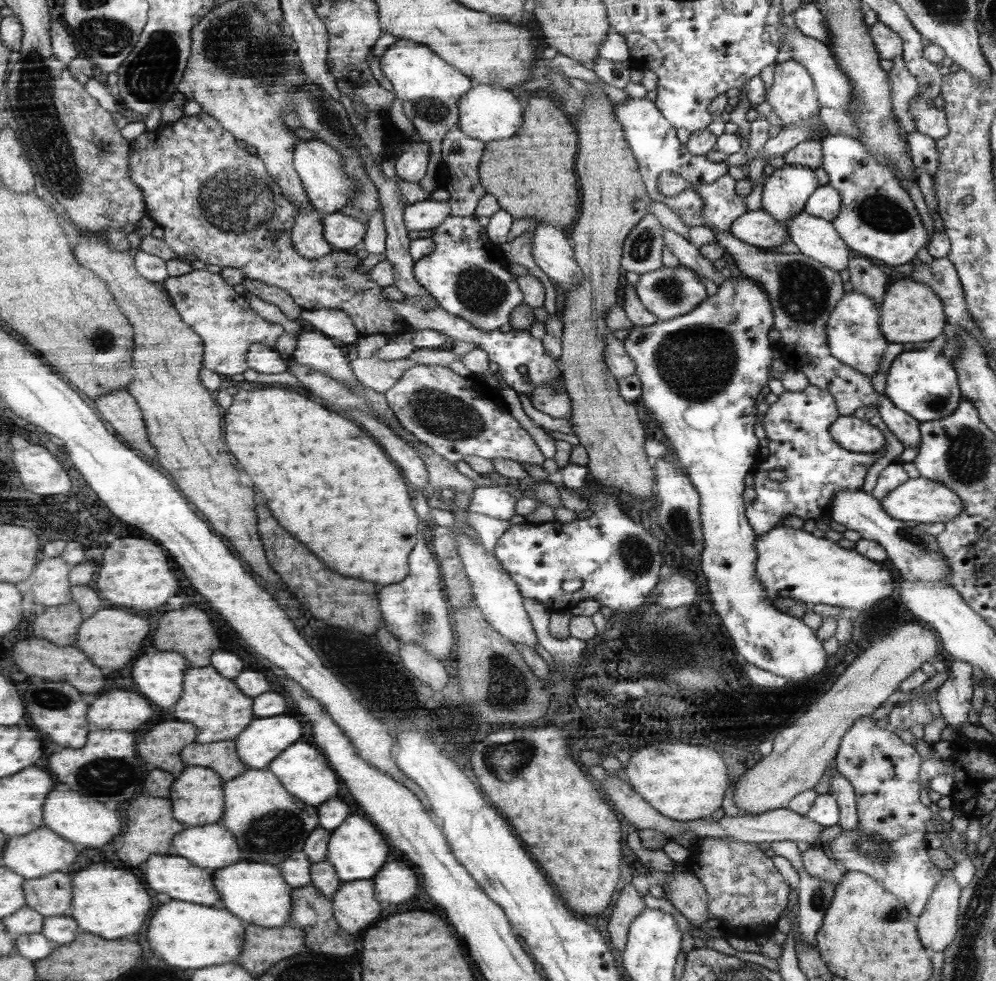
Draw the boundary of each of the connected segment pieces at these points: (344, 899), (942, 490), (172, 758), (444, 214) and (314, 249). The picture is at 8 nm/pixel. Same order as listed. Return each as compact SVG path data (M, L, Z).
M373 879L341 883L331 898L336 919L346 932L356 934L380 918L382 906L376 900L376 894Z
M928 477L909 478L904 484L892 489L881 504L890 516L911 525L918 523L946 524L962 513L960 497L956 496L950 487L940 481L930 480Z
M168 720L152 726L140 740L138 752L146 762L156 764L160 770L182 772L186 766L182 764L180 752L184 746L196 742L196 726L180 720Z
M428 198L405 207L403 221L408 230L433 230L450 215L448 201Z
M302 209L292 228L293 247L310 260L328 255L335 250L325 239L323 222L316 209Z

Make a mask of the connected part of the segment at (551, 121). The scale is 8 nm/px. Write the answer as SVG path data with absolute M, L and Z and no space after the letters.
M526 95L523 120L526 128L522 128L522 136L485 143L479 165L480 182L515 219L535 218L543 224L558 222L563 227L570 226L576 220L580 202L574 174L576 130L552 99Z

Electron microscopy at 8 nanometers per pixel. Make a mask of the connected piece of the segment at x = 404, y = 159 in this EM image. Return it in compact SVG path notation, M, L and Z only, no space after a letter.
M422 140L422 144L409 143L408 150L396 157L396 174L400 180L419 182L426 174L430 145Z

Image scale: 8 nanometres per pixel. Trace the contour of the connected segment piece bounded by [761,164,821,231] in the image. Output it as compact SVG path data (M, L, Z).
M784 164L782 168L775 169L773 174L767 177L762 185L761 208L776 217L787 231L787 222L790 218L804 210L809 196L821 186L814 171L814 169L804 168L804 166Z

